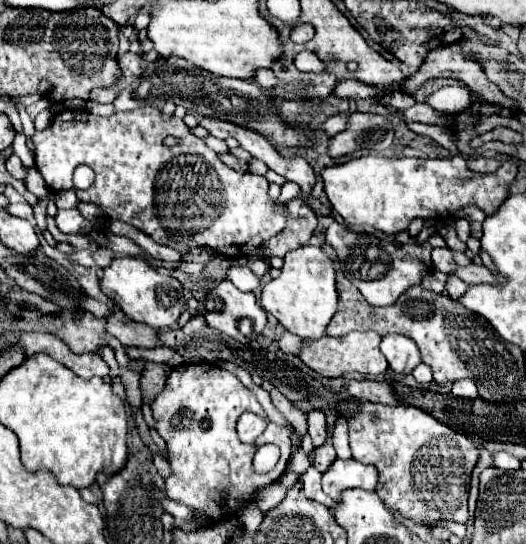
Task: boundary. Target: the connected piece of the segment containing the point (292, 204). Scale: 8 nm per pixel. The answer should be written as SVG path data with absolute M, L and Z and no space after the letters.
M292 199L286 203L288 207L288 221L286 229L274 235L270 241L262 245L264 257L284 257L288 251L294 251L310 241L316 231L316 213L306 205L304 199Z

